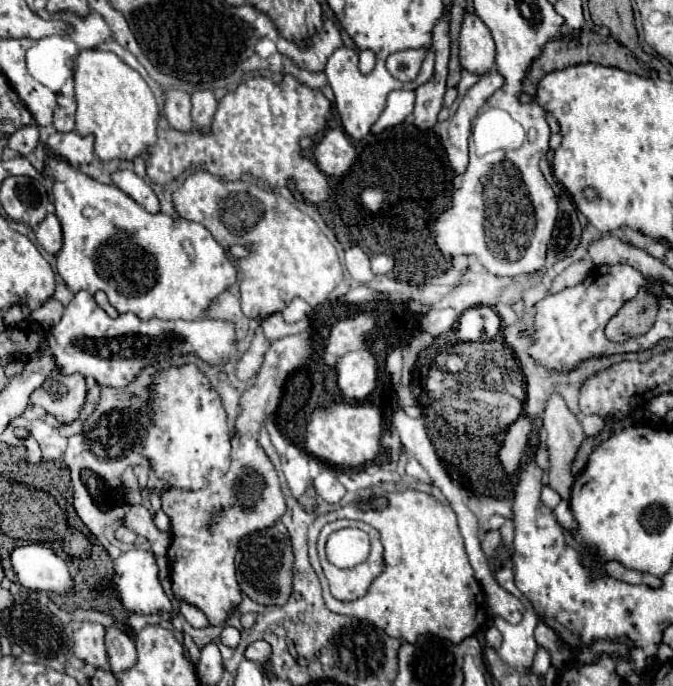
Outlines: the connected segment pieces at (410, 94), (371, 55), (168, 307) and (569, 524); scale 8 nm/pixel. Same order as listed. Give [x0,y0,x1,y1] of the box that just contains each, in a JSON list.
[[371,90,415,135],[359,51,376,73],[45,149,249,319],[553,501,575,531]]

